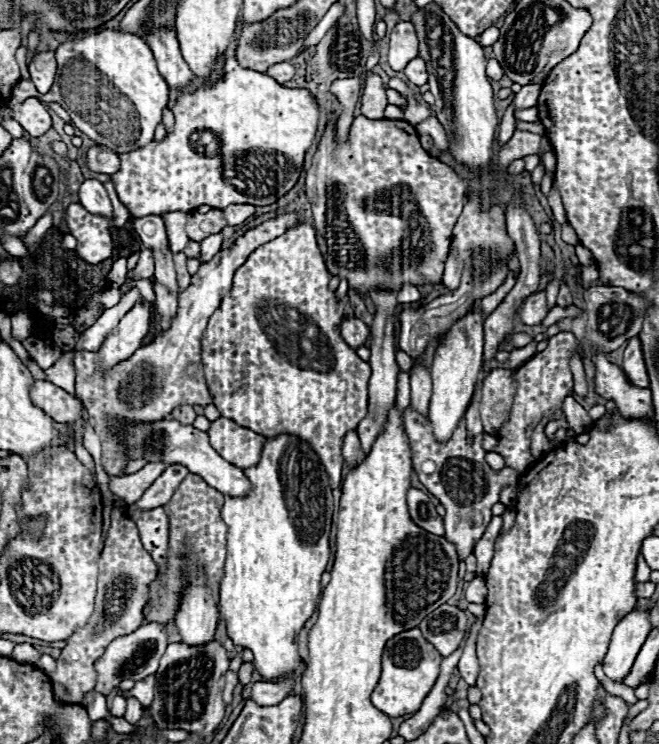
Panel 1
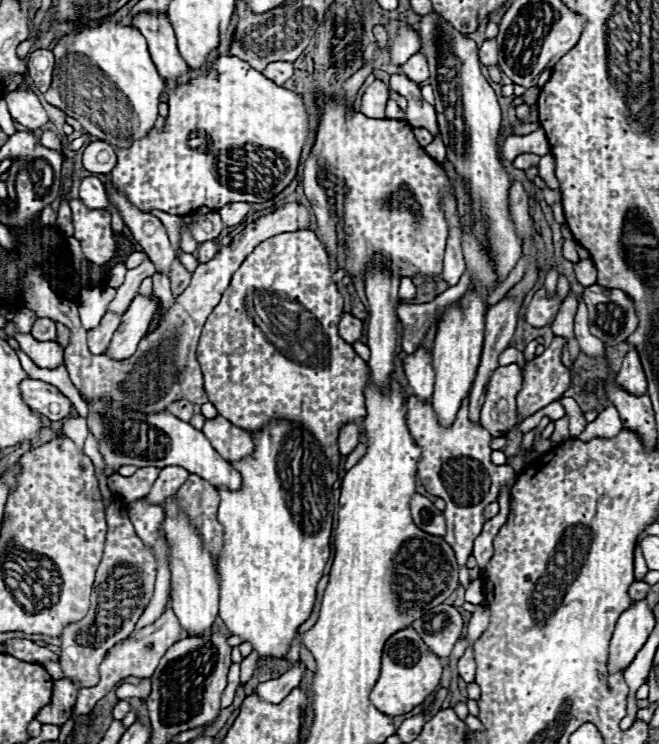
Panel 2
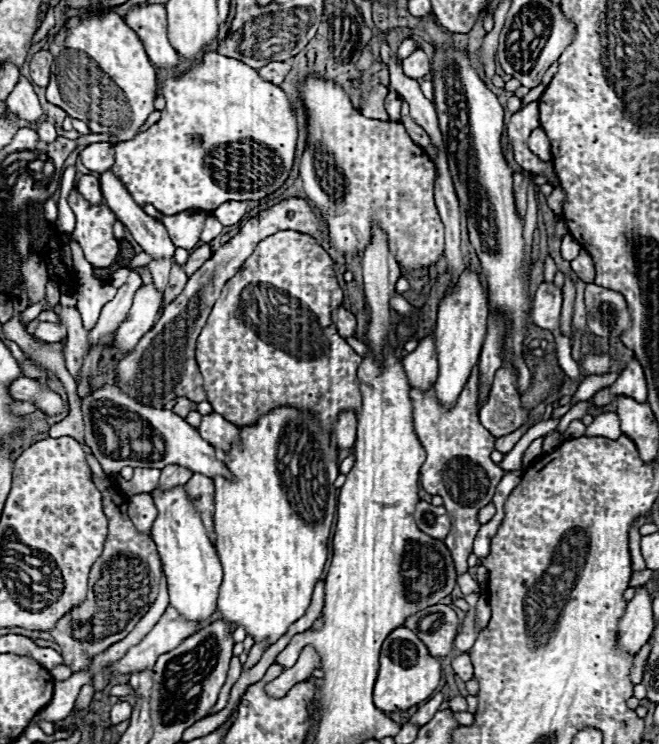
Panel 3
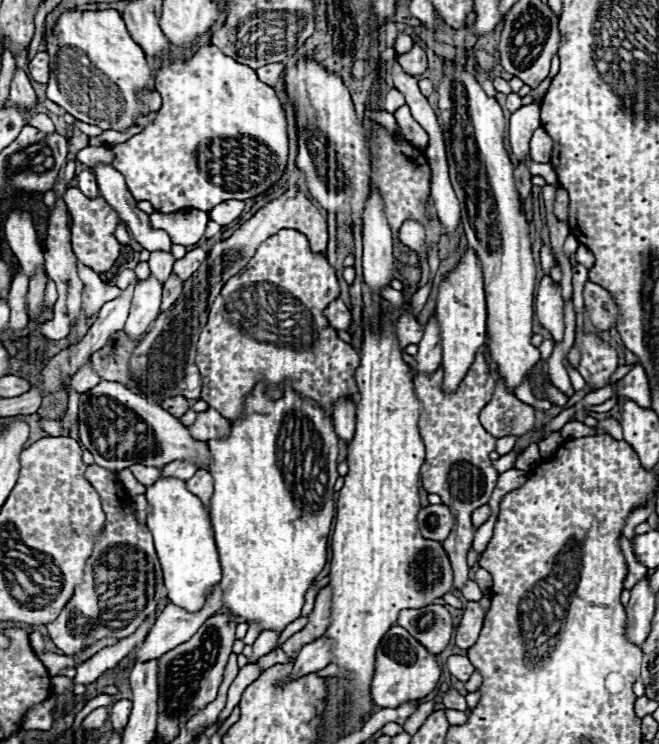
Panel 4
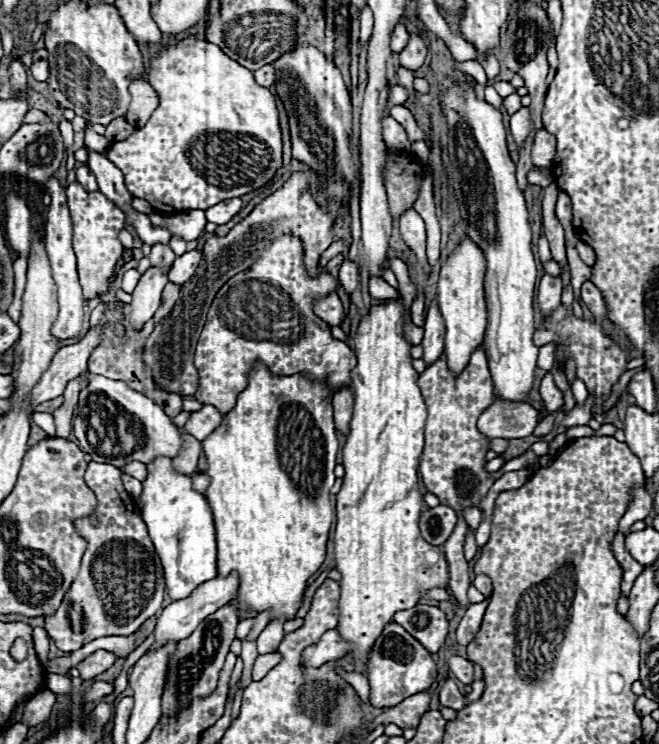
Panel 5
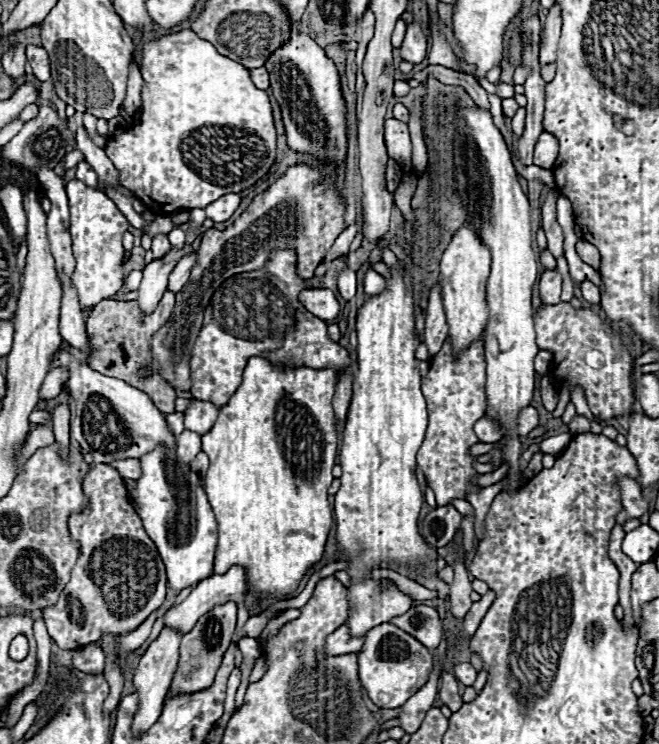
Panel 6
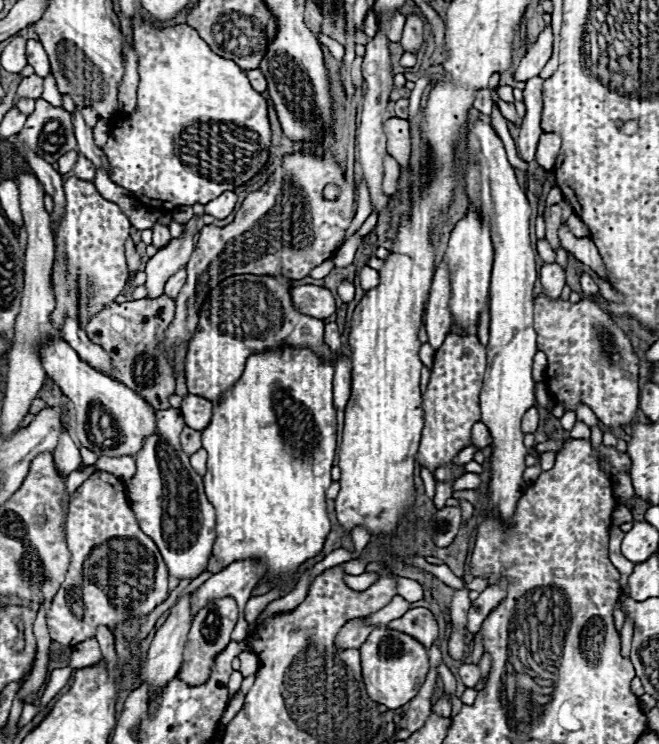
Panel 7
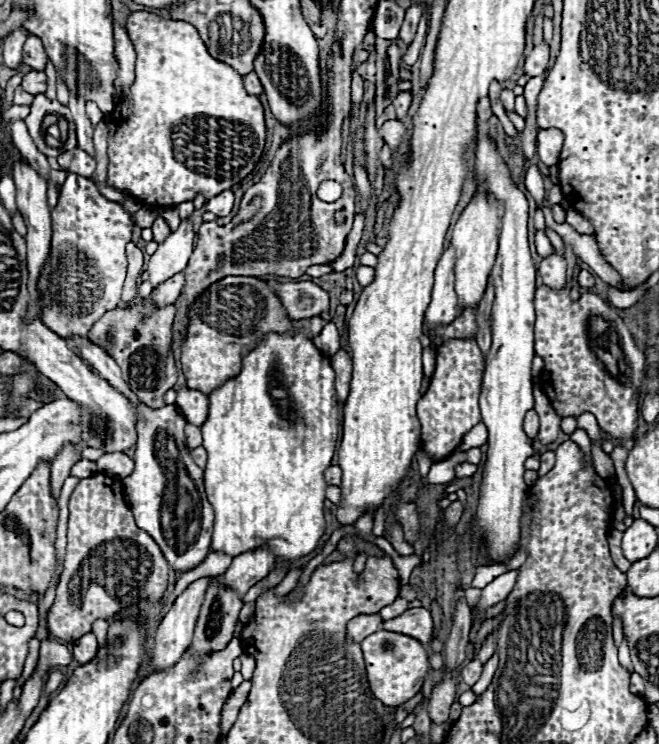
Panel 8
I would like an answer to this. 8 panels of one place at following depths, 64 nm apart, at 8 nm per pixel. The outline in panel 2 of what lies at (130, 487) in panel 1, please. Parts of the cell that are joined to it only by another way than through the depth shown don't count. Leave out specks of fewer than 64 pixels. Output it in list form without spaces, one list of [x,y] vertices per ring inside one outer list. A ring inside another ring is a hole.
[[[144,466],[144,468],[138,468],[136,474],[132,474],[132,476],[112,474],[108,478],[108,486],[114,496],[118,496],[126,504],[130,504],[134,500],[144,498],[150,492],[158,472],[160,472],[160,468],[156,468],[156,466]]]

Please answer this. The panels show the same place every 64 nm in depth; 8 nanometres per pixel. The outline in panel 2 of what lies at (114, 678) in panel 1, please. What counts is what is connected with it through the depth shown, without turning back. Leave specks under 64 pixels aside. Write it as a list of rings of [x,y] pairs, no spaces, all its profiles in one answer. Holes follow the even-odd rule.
[[[166,610],[154,624],[144,626],[138,634],[134,634],[134,636],[130,636],[130,638],[126,638],[126,640],[116,642],[116,644],[108,650],[106,658],[104,658],[102,664],[100,664],[100,682],[98,682],[94,688],[84,688],[82,692],[80,692],[80,706],[74,706],[74,714],[90,714],[92,708],[96,706],[96,702],[98,702],[100,698],[104,698],[108,692],[112,692],[112,690],[116,688],[116,684],[118,684],[120,680],[128,678],[128,676],[150,678],[150,676],[154,674],[160,658],[164,656],[164,652],[166,652],[172,644],[176,644],[176,642],[180,640],[180,634],[182,634],[182,632],[184,632],[184,630],[180,628],[174,612],[172,612],[172,610]]]

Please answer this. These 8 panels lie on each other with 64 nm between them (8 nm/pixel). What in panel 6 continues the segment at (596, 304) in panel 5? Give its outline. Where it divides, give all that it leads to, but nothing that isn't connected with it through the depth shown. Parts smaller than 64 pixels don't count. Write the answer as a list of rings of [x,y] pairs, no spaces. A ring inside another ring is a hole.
[[[586,280],[586,282],[580,284],[580,288],[582,288],[582,296],[584,296],[584,300],[588,304],[592,304],[592,306],[600,304],[600,290],[598,290],[598,286],[594,286],[592,282]]]

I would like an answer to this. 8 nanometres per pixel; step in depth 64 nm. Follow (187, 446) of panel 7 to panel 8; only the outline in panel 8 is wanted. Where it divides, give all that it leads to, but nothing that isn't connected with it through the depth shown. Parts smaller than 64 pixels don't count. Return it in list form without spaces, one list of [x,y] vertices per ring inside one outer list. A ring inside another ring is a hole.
[[[192,424],[186,426],[186,444],[188,444],[188,448],[198,448],[198,446],[202,446],[200,428],[196,428],[196,426],[192,426]]]

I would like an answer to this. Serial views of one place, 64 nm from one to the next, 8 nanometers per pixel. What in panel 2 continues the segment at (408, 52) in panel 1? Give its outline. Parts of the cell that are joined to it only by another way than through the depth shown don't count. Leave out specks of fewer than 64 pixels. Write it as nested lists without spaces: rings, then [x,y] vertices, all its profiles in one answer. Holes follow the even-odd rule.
[[[402,26],[396,36],[394,36],[394,42],[392,42],[392,48],[390,48],[390,60],[394,66],[402,66],[406,64],[416,52],[420,50],[420,38],[418,34],[414,32],[412,26]]]

